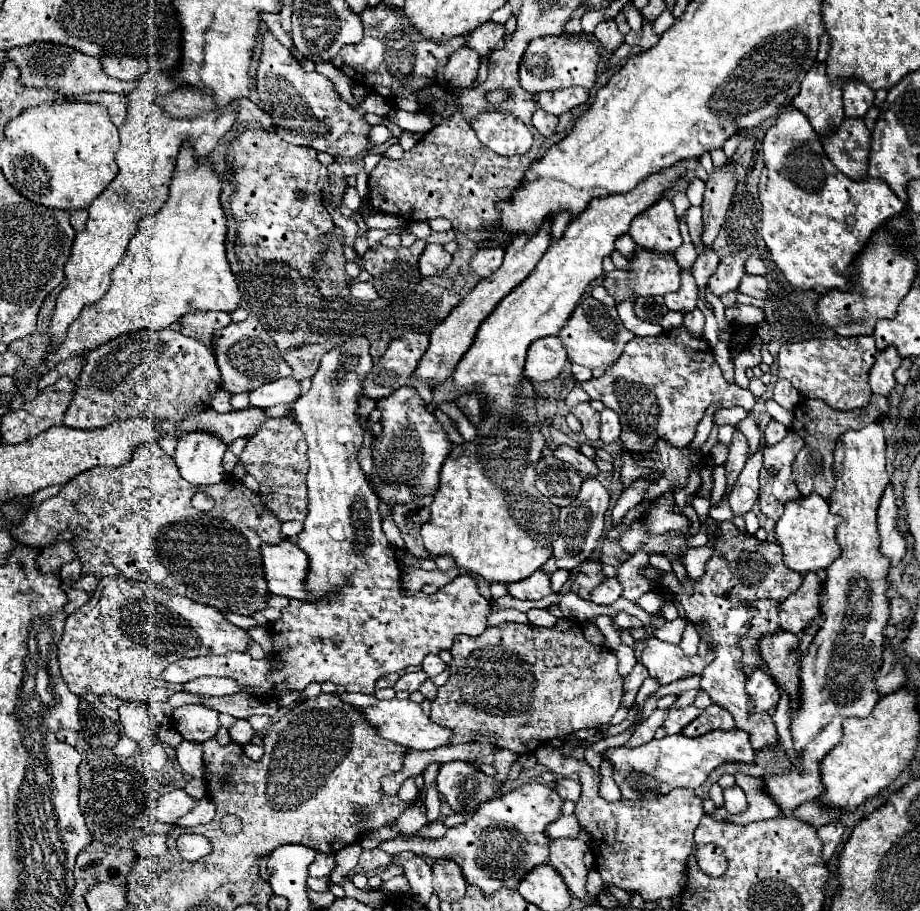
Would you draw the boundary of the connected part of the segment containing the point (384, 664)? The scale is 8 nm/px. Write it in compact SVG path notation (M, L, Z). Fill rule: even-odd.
M356 338L352 342L346 342L334 350L330 350L322 362L320 362L320 368L318 372L312 376L312 386L308 390L308 394L300 396L296 402L294 402L294 418L298 420L298 424L302 426L304 434L306 434L306 444L308 444L308 462L310 462L310 468L308 468L308 516L304 520L304 530L298 534L296 538L296 544L302 552L306 552L308 560L310 560L310 570L308 570L308 576L306 576L306 588L310 590L310 594L314 596L320 596L318 600L314 602L298 602L298 600L290 600L290 604L282 610L282 616L276 620L273 624L270 633L272 637L272 650L260 658L260 660L254 660L248 652L226 652L222 656L198 656L198 658L182 658L174 664L170 664L166 670L164 670L164 678L170 680L170 682L188 682L196 676L224 676L224 678L232 678L236 680L244 694L250 694L250 696L258 696L258 698L270 698L270 700L276 700L278 694L282 692L298 692L298 690L304 690L310 682L334 682L334 684L342 684L348 692L362 692L362 694L374 694L376 692L376 680L386 676L386 674L392 674L392 672L400 672L404 670L406 666L418 666L424 656L428 652L432 654L438 654L440 650L448 650L452 646L452 640L456 634L468 634L468 636L478 636L486 630L486 620L490 614L490 604L488 600L478 592L478 584L474 578L462 574L458 578L454 578L454 582L446 584L442 590L438 590L436 594L424 594L424 592L416 592L416 594L404 594L402 588L400 588L400 568L398 568L398 562L396 562L396 554L394 554L394 546L388 544L384 532L382 532L382 526L380 526L380 514L378 514L378 496L374 494L366 474L362 472L360 468L360 460L358 460L358 452L362 450L362 442L364 442L364 428L362 424L358 422L360 416L358 416L358 400L360 400L360 394L362 394L362 382L364 378L368 376L368 372L372 370L372 358L370 358L370 342L366 338ZM270 662L278 662L282 668L278 670L270 670Z

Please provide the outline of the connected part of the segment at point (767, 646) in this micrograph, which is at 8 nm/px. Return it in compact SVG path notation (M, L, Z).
M778 630L774 634L766 634L766 638L762 638L762 642L758 642L762 660L766 660L766 666L770 668L772 676L776 678L778 686L784 688L790 696L792 696L792 710L796 710L798 706L798 654L794 654L792 658L792 648L796 646L798 636Z

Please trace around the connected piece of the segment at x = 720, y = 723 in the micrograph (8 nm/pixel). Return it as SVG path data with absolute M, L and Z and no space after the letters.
M712 704L696 720L692 720L682 730L682 734L696 738L696 736L702 736L702 734L712 732L712 730L732 730L732 728L734 728L734 718L730 718L730 712Z

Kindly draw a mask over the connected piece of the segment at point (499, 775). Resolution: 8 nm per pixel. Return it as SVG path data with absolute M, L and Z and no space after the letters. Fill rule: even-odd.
M496 750L494 752L494 768L496 768L494 780L504 784L508 780L508 772L510 772L512 764L516 762L516 758L518 758L518 754L514 754L512 750Z

